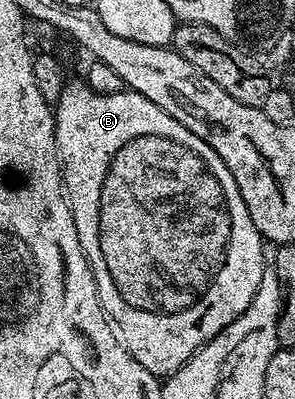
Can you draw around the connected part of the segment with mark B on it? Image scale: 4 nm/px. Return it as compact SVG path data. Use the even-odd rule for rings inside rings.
M69 81L54 104L54 117L64 189L68 204L72 207L78 240L96 281L100 306L130 356L134 356L134 360L138 360L146 372L163 380L169 374L178 372L178 368L182 368L190 356L198 353L206 343L214 340L214 336L218 336L218 332L234 324L234 320L238 320L238 316L250 308L250 300L254 300L254 292L258 292L258 284L262 284L262 272L266 265L265 239L261 238L258 228L254 228L254 220L250 220L250 212L246 212L242 192L238 192L238 184L234 184L234 176L230 168L222 164L218 152L214 152L206 140L194 136L190 128L174 120L174 116L158 108L158 104L146 100L146 96L127 88L116 94L96 94L83 81ZM132 134L172 134L172 138L188 142L192 150L200 150L200 154L208 158L208 166L220 174L220 182L224 182L224 190L228 190L228 202L232 202L232 246L228 246L228 266L220 270L220 278L216 278L216 286L208 290L208 298L204 298L200 306L192 306L188 314L176 314L176 318L156 318L156 314L128 310L128 306L116 298L116 290L112 290L112 282L108 282L108 270L104 270L104 262L100 262L100 250L96 250L96 198L100 198L100 178L104 178L104 166L108 166L112 150L116 150L120 142L128 142Z

